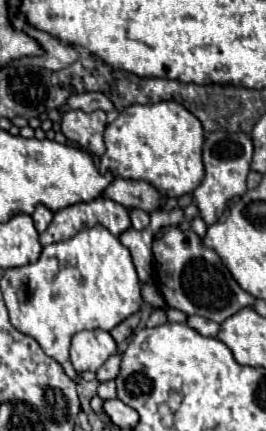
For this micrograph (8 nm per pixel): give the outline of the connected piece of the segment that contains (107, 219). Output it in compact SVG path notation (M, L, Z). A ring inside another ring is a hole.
M98 198L92 202L80 202L80 204L62 208L60 212L56 212L52 224L40 236L40 244L48 246L54 242L72 238L80 230L92 228L96 224L106 226L114 236L120 236L132 226L130 214L122 204L108 198Z

